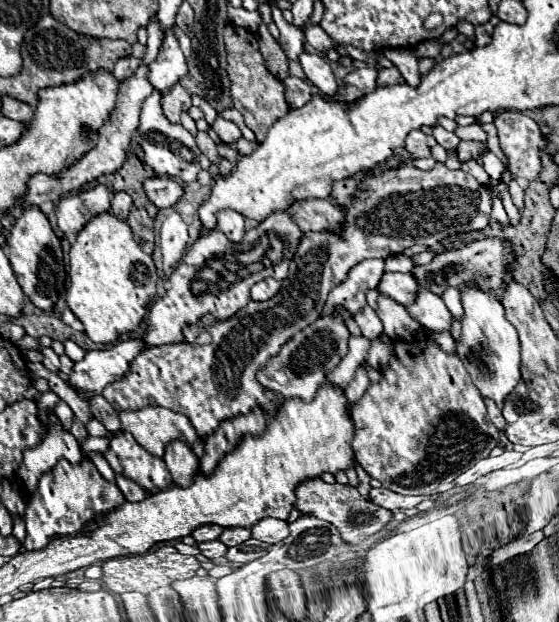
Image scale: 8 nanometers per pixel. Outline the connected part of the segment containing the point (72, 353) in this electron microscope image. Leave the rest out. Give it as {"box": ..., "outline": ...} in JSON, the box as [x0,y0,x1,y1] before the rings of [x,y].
{"box":[63,339,85,361],"outline":[[[67,339],[63,345],[65,345],[65,353],[67,353],[67,355],[69,355],[73,361],[81,361],[81,359],[85,357],[85,351],[83,351],[83,349],[81,349],[81,347],[79,347],[75,341]]]}

